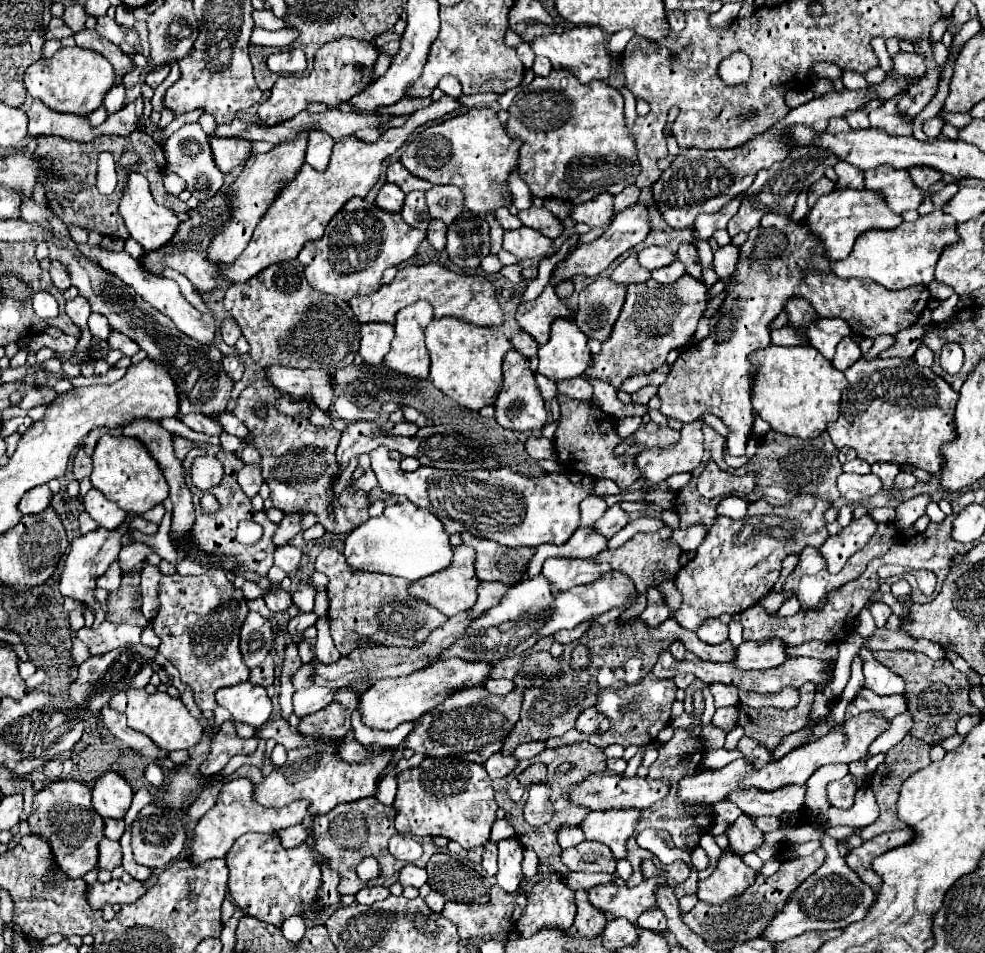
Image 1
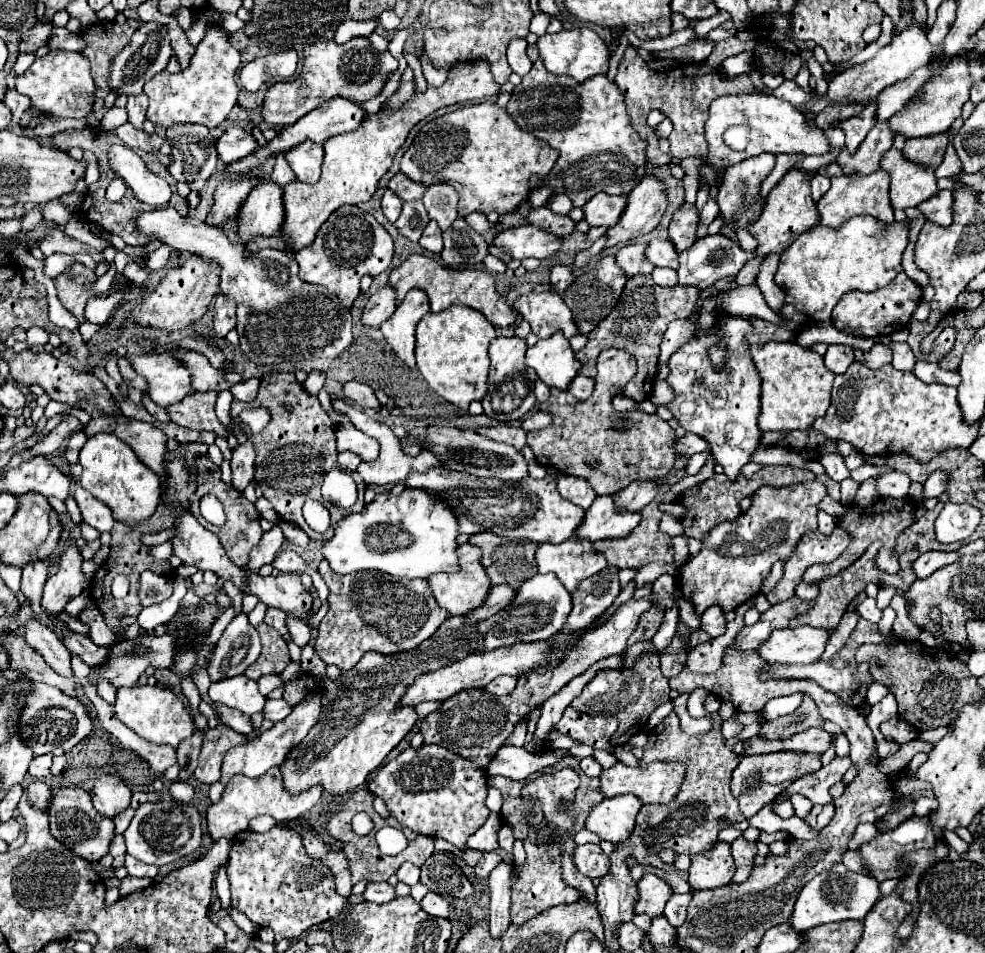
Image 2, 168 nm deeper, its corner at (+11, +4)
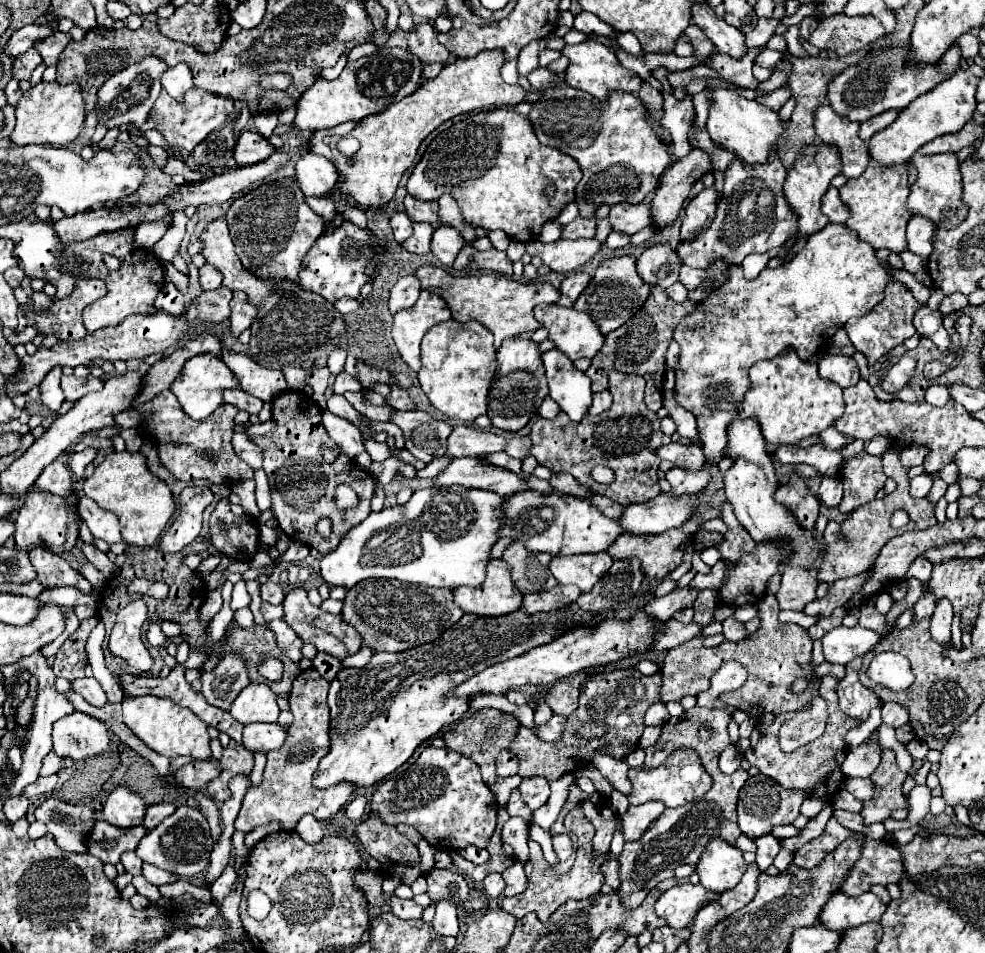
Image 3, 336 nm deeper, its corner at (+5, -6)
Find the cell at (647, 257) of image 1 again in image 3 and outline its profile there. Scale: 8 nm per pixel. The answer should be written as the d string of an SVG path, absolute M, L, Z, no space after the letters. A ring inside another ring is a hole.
M681 265L681 273L679 273L679 281L691 291L695 287L701 285L701 281L705 281L707 275L703 269L693 269L693 267L687 267L687 265Z

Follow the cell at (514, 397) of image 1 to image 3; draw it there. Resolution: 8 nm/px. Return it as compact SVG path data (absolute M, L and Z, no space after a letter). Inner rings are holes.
M505 339L503 345L497 349L497 371L489 391L489 419L493 427L515 433L523 429L531 419L537 419L537 409L547 395L547 381L545 369L541 363L541 353L537 343L531 339Z

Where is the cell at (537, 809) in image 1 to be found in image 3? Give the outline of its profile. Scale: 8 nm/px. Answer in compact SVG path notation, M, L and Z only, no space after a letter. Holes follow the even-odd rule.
M575 807L571 809L567 815L565 815L565 827L571 835L577 837L577 857L575 857L575 863L573 867L559 875L555 871L551 871L551 867L547 865L545 857L541 855L541 847L529 839L529 861L525 863L525 873L527 873L527 889L521 893L521 895L515 895L515 897L505 897L501 907L503 911L515 915L517 919L525 917L527 913L535 913L543 923L549 919L549 915L559 907L563 905L567 899L589 899L591 895L597 895L601 891L601 885L603 885L603 875L599 873L599 865L605 861L605 855L597 857L595 863L591 863L591 837L595 833L591 821L583 815L583 809L581 807Z

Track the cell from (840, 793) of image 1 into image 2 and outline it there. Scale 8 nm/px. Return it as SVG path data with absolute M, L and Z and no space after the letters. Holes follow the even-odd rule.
M813 805L811 813L805 817L805 823L811 829L823 829L831 821L833 815L835 815L835 807L833 805Z

